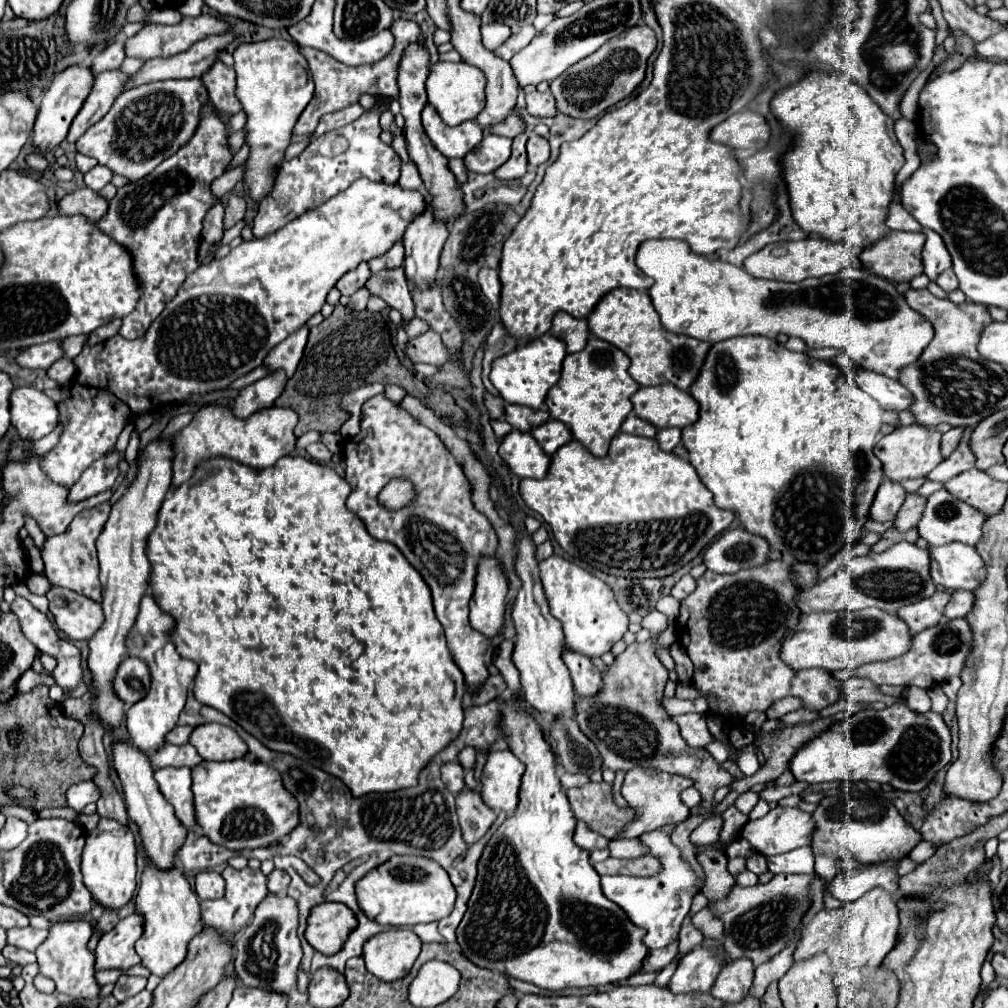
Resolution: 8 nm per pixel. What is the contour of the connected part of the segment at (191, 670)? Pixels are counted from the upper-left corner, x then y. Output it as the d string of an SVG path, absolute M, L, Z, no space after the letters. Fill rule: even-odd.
M145 594L139 604L139 614L135 618L135 626L131 628L131 632L127 634L127 640L125 640L127 654L133 658L145 660L151 670L149 694L143 700L139 700L137 704L133 704L131 708L127 708L127 712L125 712L125 724L131 734L131 744L137 746L145 754L153 754L155 750L159 750L165 744L165 734L177 724L179 712L183 710L183 704L187 698L187 690L197 674L197 664L193 660L183 658L177 652L173 638L171 638L173 630L175 630L175 620L159 608L159 604L155 602L155 598L151 594Z

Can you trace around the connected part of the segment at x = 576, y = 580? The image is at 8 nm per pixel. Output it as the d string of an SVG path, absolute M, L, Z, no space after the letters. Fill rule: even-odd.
M551 556L539 564L539 576L543 582L543 592L549 602L549 612L563 624L565 648L587 658L599 658L611 650L611 646L623 638L629 626L627 614L615 604L611 588L585 572L577 564L563 560L561 556Z

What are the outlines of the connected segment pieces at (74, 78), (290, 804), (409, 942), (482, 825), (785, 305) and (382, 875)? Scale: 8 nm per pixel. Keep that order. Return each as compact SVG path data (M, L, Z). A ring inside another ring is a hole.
M69 66L63 72L55 72L49 90L41 98L39 114L37 114L35 128L33 128L33 146L37 150L41 150L41 152L51 150L67 138L69 126L71 126L73 118L77 116L77 112L81 110L85 98L89 96L89 92L93 88L93 82L95 82L95 74L87 66Z
M245 758L227 760L227 762L199 762L193 768L193 804L195 804L195 816L197 824L201 826L203 834L219 846L225 846L229 850L245 850L245 848L261 848L277 844L295 824L299 822L297 804L291 800L291 794L283 788L279 772L263 762L249 762Z
M393 928L381 934L375 934L365 944L365 964L383 982L399 980L407 976L421 952L421 940L415 932Z
M463 790L457 796L457 816L459 816L463 840L469 846L475 844L477 840L481 840L497 818L495 812L491 808L487 808L483 804L481 796L473 790Z
M647 240L639 246L637 250L637 266L643 270L643 274L651 276L653 278L653 286L649 288L649 296L651 296L651 302L661 318L661 326L665 330L671 330L671 332L677 332L677 334L687 334L687 336L693 336L693 338L699 338L699 340L707 340L709 344L715 344L715 342L723 342L727 338L737 338L737 336L765 336L765 338L775 338L779 334L785 334L789 338L801 338L809 348L837 348L837 350L843 350L843 354L847 354L855 364L859 364L861 368L867 368L867 370L873 370L873 372L879 372L887 378L897 378L899 376L899 370L911 362L915 362L923 348L931 342L933 338L933 328L931 324L917 312L913 312L913 308L909 308L909 304L905 302L905 298L895 290L895 284L871 274L869 270L859 270L859 268L843 268L839 274L833 274L833 276L823 276L823 278L815 278L815 280L803 280L803 282L797 282L797 284L791 284L791 282L775 282L775 280L755 280L751 278L743 268L737 268L729 262L723 262L723 260L711 260L707 256L699 256L695 254L687 242L683 240Z
M393 856L385 864L365 874L355 884L355 894L365 916L383 926L437 922L445 918L455 904L455 888L447 872L435 860L423 856Z

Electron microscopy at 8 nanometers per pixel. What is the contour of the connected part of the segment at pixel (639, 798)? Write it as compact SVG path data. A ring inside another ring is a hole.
M633 768L633 770L629 770L625 774L621 794L627 800L627 804L639 812L639 818L625 828L623 838L637 838L643 832L659 830L663 826L677 826L679 822L687 820L689 808L681 802L679 794L692 785L693 781L684 776L667 774L667 772L661 772L655 768Z

